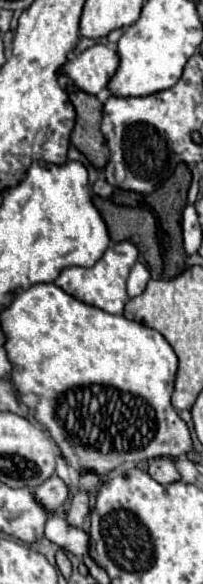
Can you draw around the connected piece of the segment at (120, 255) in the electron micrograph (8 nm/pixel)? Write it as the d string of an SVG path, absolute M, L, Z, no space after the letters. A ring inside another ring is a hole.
M129 241L115 243L105 251L105 255L93 267L67 267L67 269L63 269L63 273L55 279L55 285L87 305L93 305L93 307L113 313L113 315L121 315L125 301L127 301L125 283L127 283L131 267L137 263L137 257L139 257L139 251L133 243L129 243Z

